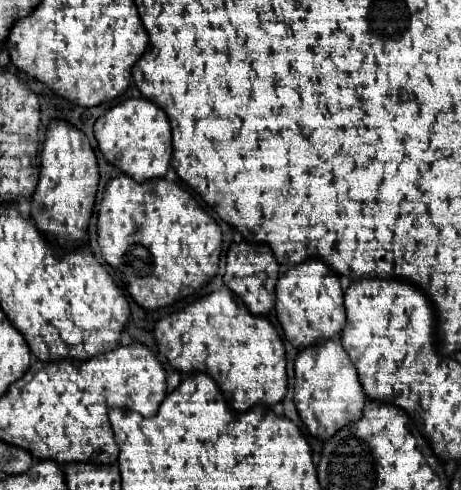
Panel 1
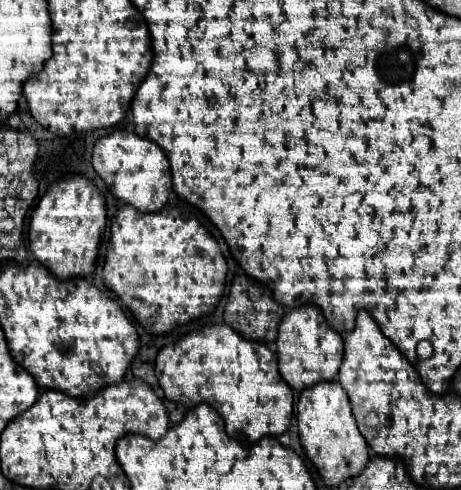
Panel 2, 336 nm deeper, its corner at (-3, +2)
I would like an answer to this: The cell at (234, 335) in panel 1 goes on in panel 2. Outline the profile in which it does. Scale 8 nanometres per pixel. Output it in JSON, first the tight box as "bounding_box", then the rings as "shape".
{"bounding_box":[154,324,292,446],"shape":[[[212,324],[196,334],[184,336],[176,346],[164,346],[156,356],[154,372],[168,400],[182,404],[188,410],[198,404],[208,404],[224,418],[228,436],[242,446],[252,446],[264,436],[280,436],[290,428],[292,390],[278,372],[276,354],[262,342],[248,342],[240,338],[230,326]]]}

